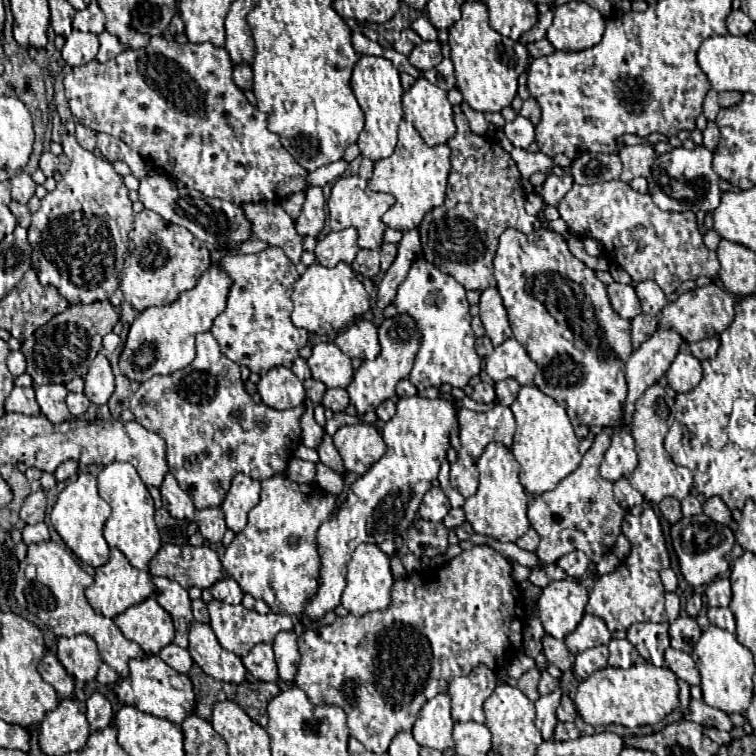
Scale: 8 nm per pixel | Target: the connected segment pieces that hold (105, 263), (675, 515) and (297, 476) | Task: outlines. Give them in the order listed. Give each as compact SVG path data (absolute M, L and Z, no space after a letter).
M65 128L61 138L71 168L57 188L47 192L39 210L33 214L29 226L33 266L39 270L39 280L55 286L69 304L109 300L119 288L119 270L127 256L127 234L133 224L131 200L123 178L113 170L111 162L81 148Z
M663 498L659 502L659 510L661 510L663 518L669 520L671 524L675 524L681 518L681 506L679 506L679 500L675 500L675 498Z
M291 458L289 462L289 478L297 484L313 484L315 482L315 464L299 458Z

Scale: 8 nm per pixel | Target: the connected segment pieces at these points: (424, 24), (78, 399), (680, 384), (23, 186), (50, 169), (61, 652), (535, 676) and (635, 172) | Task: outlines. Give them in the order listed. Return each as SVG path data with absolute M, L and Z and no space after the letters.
M425 14L417 16L411 22L411 28L421 36L421 40L437 40L437 30L435 30L435 26L429 22L429 18Z
M69 392L67 406L69 406L69 412L73 416L81 416L89 408L89 398L85 394L73 394L73 392Z
M681 350L675 356L675 360L673 360L673 364L665 376L667 376L669 386L675 392L689 392L695 386L699 386L699 382L703 378L703 370L701 370L699 360L691 352Z
M17 172L11 180L11 196L13 196L13 200L17 200L17 202L21 202L21 204L27 204L29 202L29 198L35 194L35 188L37 188L37 184L33 182L33 178L31 178L31 174L27 174L27 172Z
M43 152L41 160L39 160L39 168L43 170L43 174L45 174L47 178L51 178L51 176L53 176L53 172L57 170L57 164L59 164L57 156L53 156L51 152Z
M77 634L71 638L59 638L57 642L57 658L65 666L67 674L71 674L77 686L85 686L95 682L101 656L97 652L95 640L87 634Z
M533 668L533 670L527 670L519 680L517 680L517 688L529 698L529 700L537 700L539 698L539 692L537 692L537 682L539 682L539 670Z
M647 144L625 146L625 148L619 150L619 158L623 162L621 180L631 182L637 176L651 174L651 164L655 160L655 150L651 146L647 146Z

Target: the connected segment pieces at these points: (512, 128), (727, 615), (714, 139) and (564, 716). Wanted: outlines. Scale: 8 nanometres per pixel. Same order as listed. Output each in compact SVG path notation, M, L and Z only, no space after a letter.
M517 116L513 122L505 124L505 136L513 146L527 148L531 142L535 142L535 126L531 124L531 120Z
M709 608L707 610L707 616L709 616L709 622L719 626L719 628L725 628L729 632L735 632L735 616L729 608Z
M707 122L707 128L703 130L703 146L707 146L707 150L715 150L715 146L717 146L717 142L719 142L719 128L715 126L715 122Z
M563 696L561 698L561 704L557 708L557 720L561 720L561 722L573 722L575 718L577 718L577 710L575 710L571 698L569 696Z

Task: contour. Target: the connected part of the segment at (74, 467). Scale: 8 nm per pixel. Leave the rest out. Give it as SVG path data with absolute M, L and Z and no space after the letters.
M67 460L67 462L59 464L59 468L55 470L55 478L57 478L57 482L65 482L71 476L75 476L77 470L79 470L79 462L77 460Z

